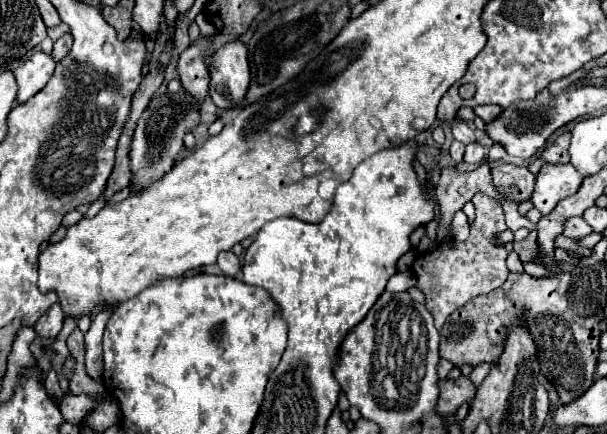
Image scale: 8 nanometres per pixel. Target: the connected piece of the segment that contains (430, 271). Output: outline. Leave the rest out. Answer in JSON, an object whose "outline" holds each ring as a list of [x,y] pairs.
{"outline":[[[482,193],[474,195],[474,207],[476,207],[476,219],[470,229],[470,237],[466,241],[460,243],[454,239],[446,239],[448,243],[438,245],[434,251],[426,255],[420,255],[412,265],[412,271],[418,277],[416,287],[426,295],[426,309],[432,313],[436,329],[442,329],[444,321],[460,305],[468,303],[472,297],[498,289],[508,277],[506,269],[508,253],[504,247],[496,247],[492,243],[492,239],[506,229],[502,207],[492,197],[486,197]]]}

